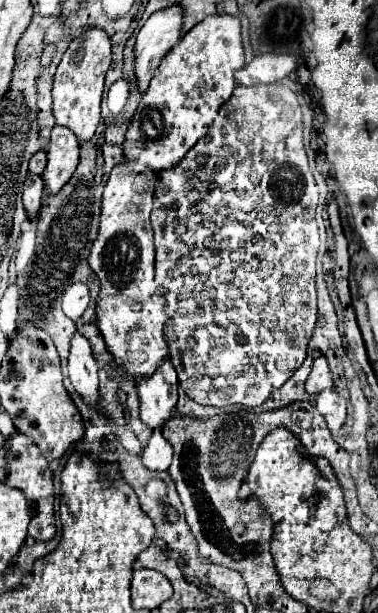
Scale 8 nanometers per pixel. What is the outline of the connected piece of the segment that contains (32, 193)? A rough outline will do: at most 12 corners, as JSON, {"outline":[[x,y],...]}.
{"outline":[[27,177],[23,207],[29,219],[37,219],[43,199],[43,179]]}

